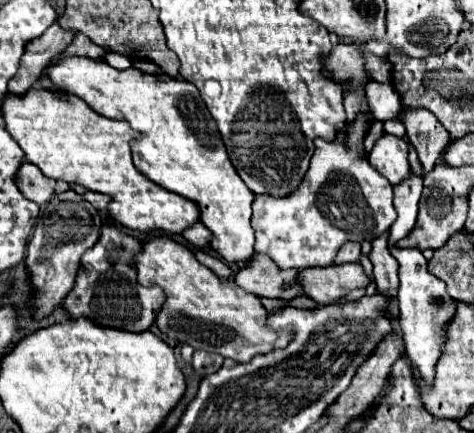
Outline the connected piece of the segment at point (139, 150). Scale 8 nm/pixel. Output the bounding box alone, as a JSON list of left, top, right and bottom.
[47,58,255,264]

